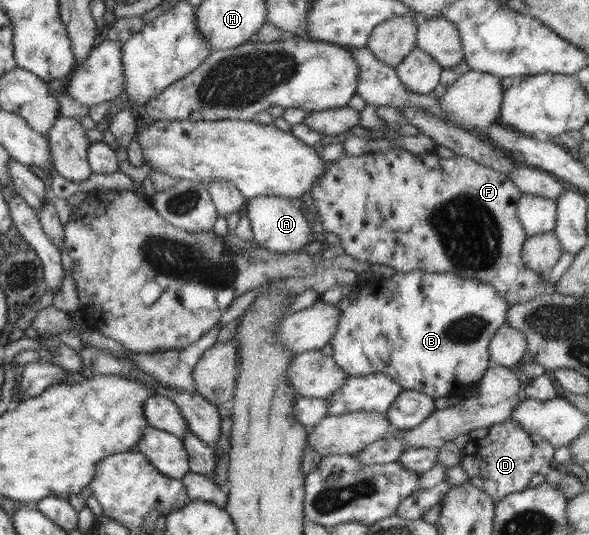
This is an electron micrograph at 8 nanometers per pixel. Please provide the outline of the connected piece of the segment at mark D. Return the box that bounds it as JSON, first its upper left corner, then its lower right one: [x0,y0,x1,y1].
[458,420,555,503]

